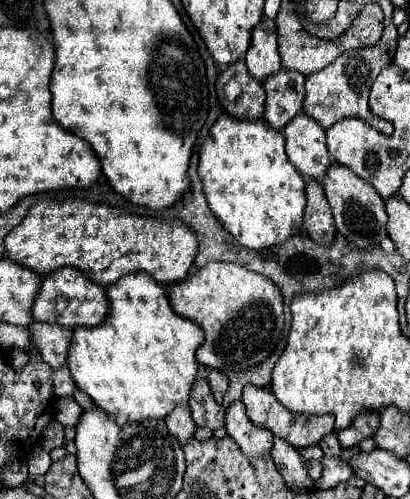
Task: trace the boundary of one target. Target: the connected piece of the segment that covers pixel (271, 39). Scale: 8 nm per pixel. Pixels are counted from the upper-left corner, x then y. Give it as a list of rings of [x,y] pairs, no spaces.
[[[263,18],[251,34],[251,46],[245,56],[249,74],[259,82],[281,70],[281,58],[277,52],[277,26],[275,20]]]

